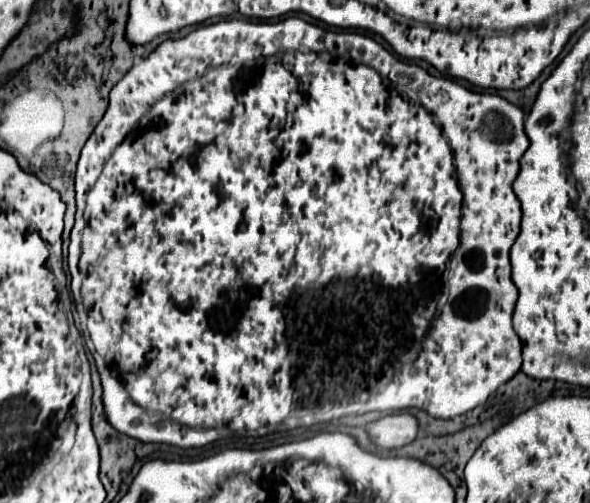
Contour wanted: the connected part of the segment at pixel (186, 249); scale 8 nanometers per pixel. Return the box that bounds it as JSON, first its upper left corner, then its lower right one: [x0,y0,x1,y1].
[69,16,529,448]

